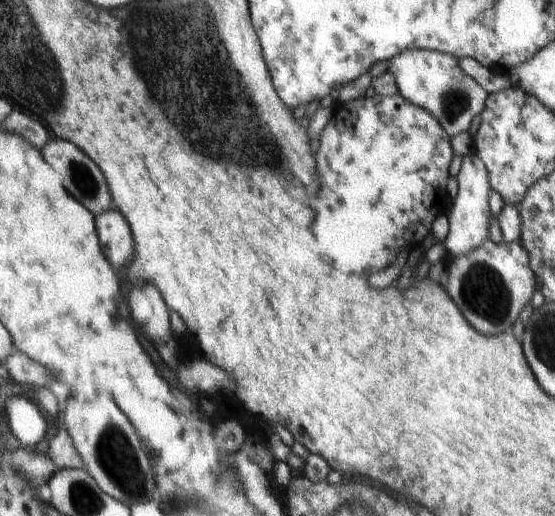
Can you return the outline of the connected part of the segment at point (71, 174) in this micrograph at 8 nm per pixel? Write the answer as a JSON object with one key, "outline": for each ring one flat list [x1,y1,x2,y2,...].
{"outline":[[48,139,48,143,42,147,41,151,48,167,54,169,62,177,64,189,74,199,77,199,78,203,89,209,93,216,100,215,104,209,110,207,110,193,108,193,104,175,94,165,94,161,90,161,78,147,74,147,68,141,62,141,62,139]]}

